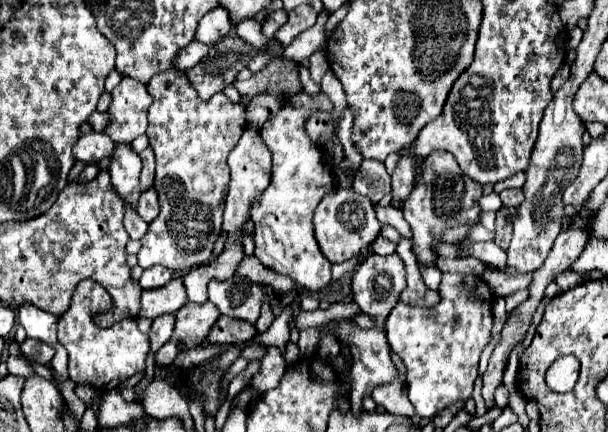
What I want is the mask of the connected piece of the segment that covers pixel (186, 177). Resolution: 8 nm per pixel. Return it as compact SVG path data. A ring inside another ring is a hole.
M169 68L167 72L153 76L151 82L147 84L147 90L153 96L153 104L149 108L149 126L145 134L157 158L155 190L159 194L161 214L149 224L149 232L141 238L143 248L137 254L137 258L141 268L151 268L159 264L175 272L185 272L191 270L193 266L205 264L211 258L215 240L219 238L221 224L223 224L225 196L229 186L227 156L231 148L237 144L247 124L245 108L241 104L229 102L229 98L221 94L215 94L209 102L199 100L197 92L191 88L191 82L187 80L187 74L175 68Z

